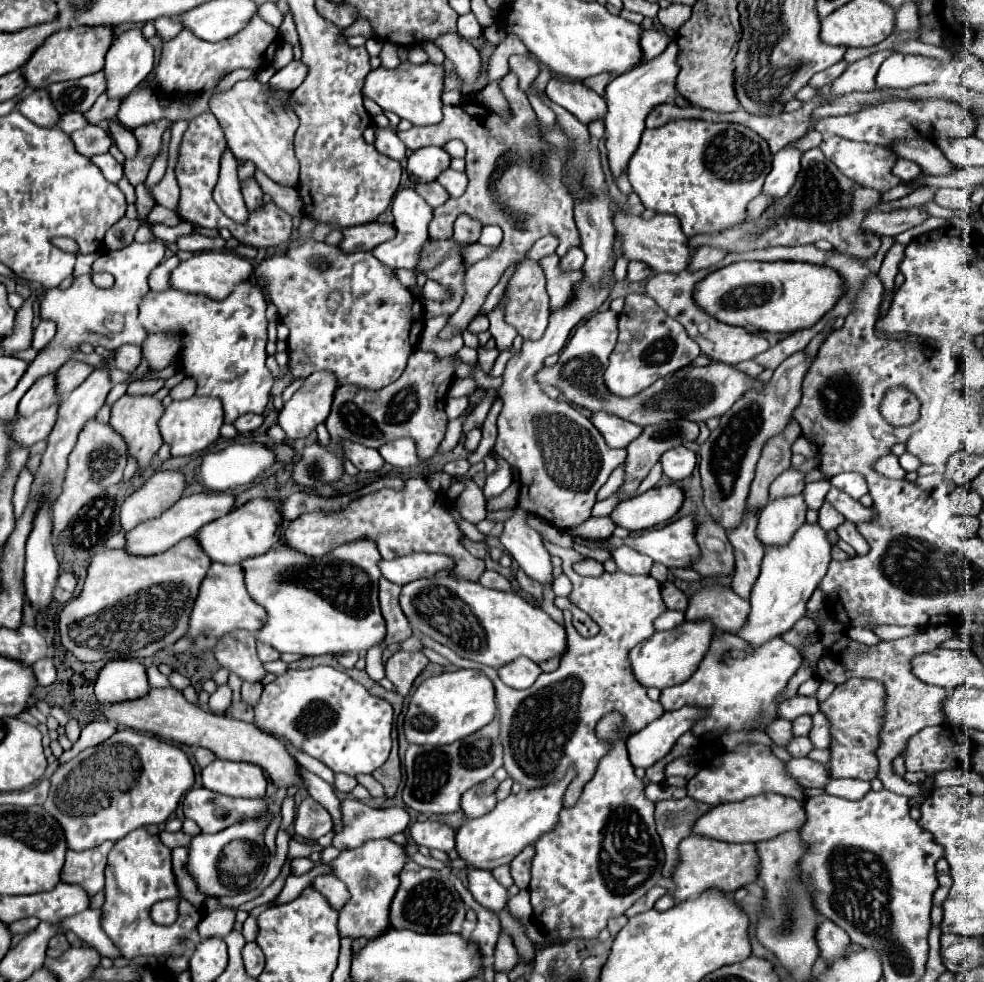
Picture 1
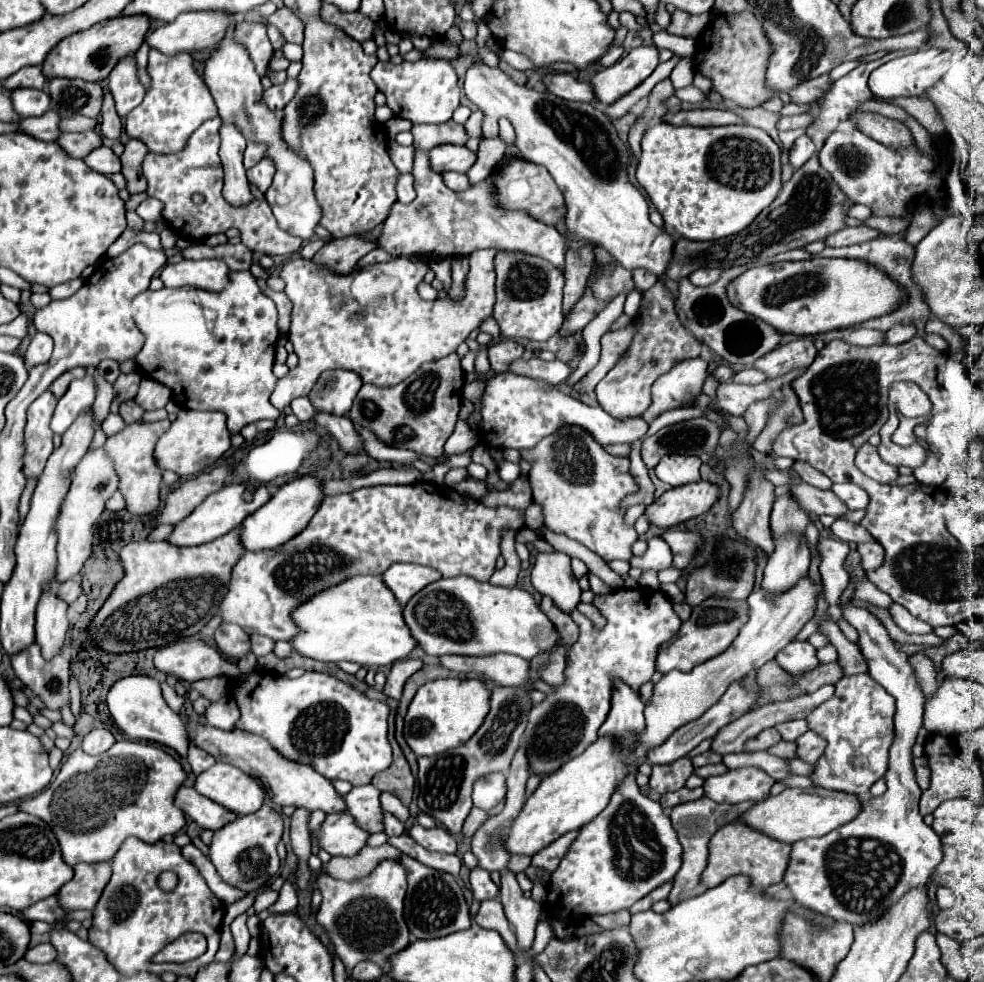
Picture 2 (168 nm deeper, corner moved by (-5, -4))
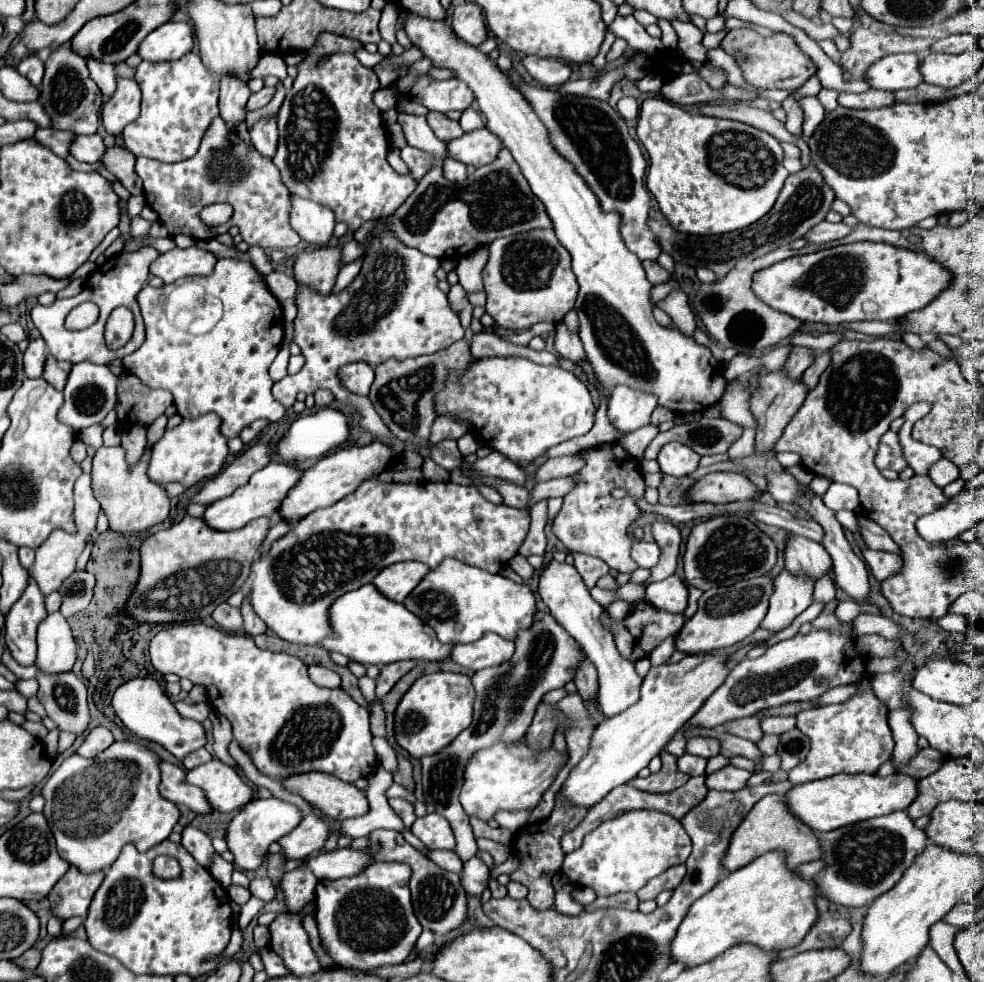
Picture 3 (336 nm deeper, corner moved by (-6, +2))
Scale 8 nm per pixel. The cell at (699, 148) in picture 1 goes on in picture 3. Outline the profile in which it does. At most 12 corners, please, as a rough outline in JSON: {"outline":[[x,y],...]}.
{"outline":[[639,112],[647,188],[683,234],[727,234],[773,208],[789,176],[767,132]]}

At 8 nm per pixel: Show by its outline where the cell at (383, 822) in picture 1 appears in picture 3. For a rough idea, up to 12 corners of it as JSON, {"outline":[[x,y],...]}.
{"outline":[[307,814],[279,838],[287,858],[323,848],[339,822]]}

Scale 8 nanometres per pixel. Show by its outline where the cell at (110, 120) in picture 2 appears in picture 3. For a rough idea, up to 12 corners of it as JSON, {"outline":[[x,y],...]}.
{"outline":[[87,58],[91,78],[105,96],[115,92],[113,64]]}

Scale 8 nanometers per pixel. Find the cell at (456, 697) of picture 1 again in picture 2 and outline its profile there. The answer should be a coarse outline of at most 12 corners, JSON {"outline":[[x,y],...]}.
{"outline":[[480,680],[426,682],[404,718],[416,756],[460,746],[490,712]]}

